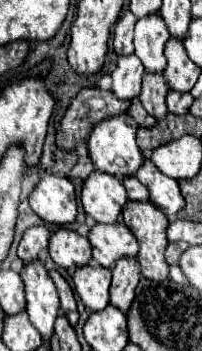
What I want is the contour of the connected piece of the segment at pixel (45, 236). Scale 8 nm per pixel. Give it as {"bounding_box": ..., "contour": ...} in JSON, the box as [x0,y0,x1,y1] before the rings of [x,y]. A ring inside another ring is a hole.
{"bounding_box":[18,225,50,263],"contour":[[[44,225],[28,227],[28,229],[24,231],[24,235],[22,235],[20,245],[18,245],[18,257],[20,257],[24,263],[30,263],[32,259],[38,259],[38,253],[40,253],[42,249],[46,249],[48,239],[50,239],[48,227],[44,227]]]}

